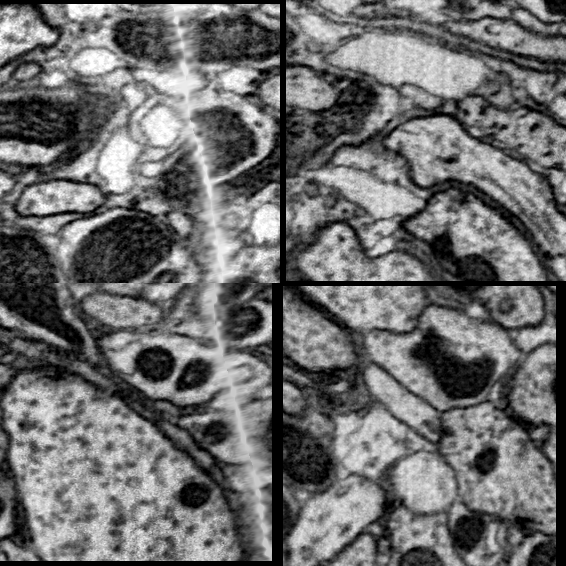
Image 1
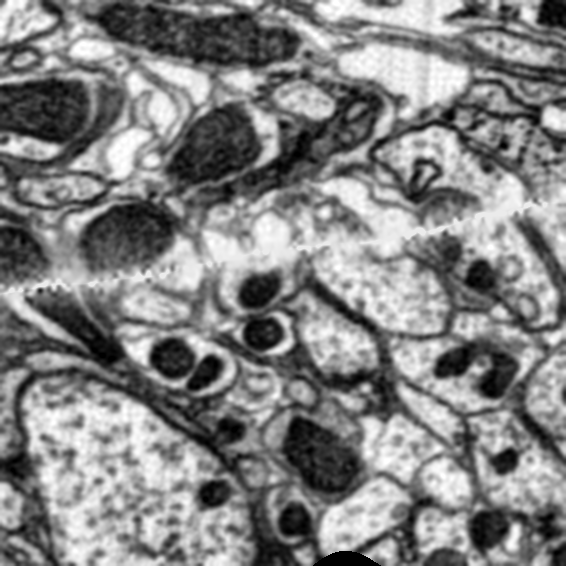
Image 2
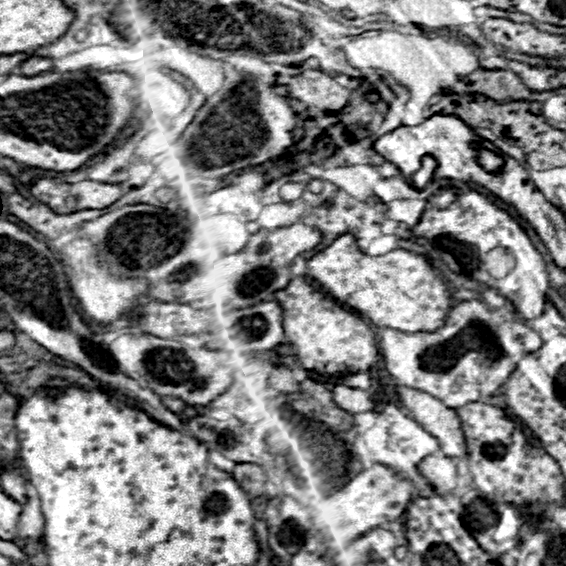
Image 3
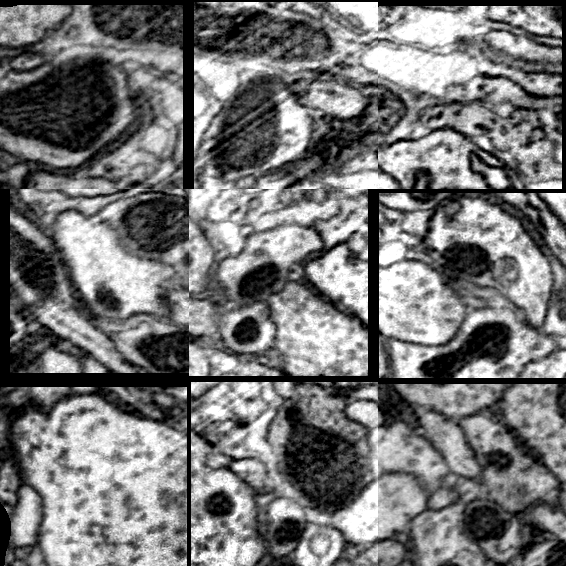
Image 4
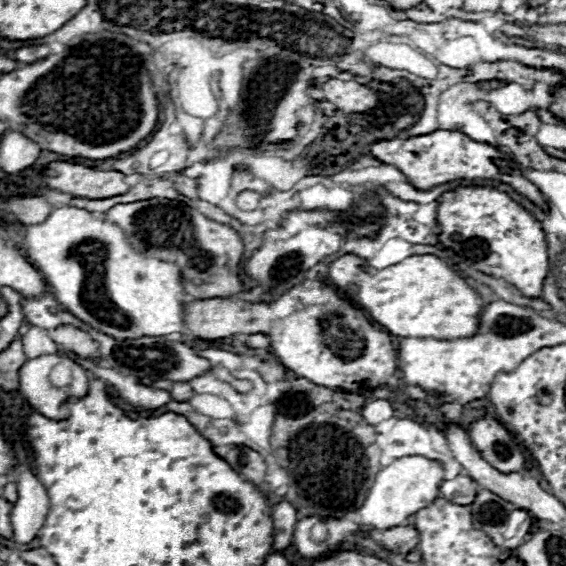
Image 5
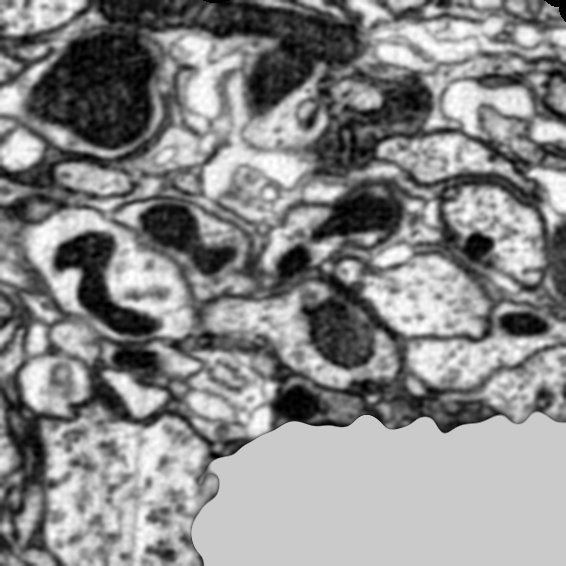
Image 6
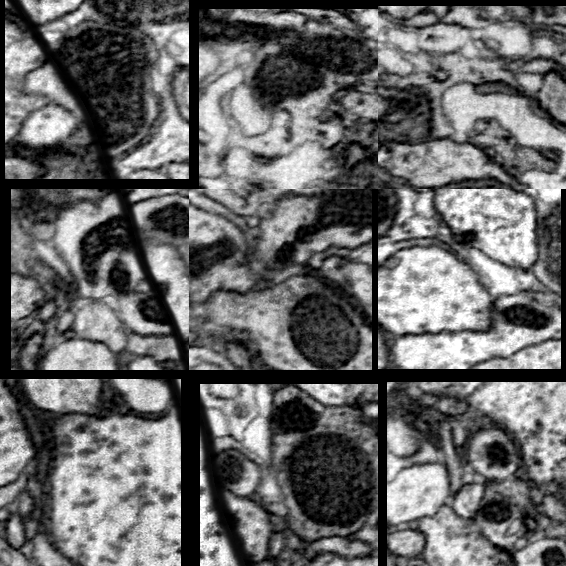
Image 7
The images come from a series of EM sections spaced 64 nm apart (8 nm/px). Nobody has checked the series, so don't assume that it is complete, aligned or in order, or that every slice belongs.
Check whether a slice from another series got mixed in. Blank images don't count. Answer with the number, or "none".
none

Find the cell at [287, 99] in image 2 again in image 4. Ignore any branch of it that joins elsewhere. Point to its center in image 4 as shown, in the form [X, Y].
[335, 99]

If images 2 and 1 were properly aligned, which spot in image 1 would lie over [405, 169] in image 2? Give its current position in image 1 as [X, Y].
[412, 157]

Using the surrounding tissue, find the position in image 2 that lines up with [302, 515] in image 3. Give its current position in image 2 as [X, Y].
[304, 507]

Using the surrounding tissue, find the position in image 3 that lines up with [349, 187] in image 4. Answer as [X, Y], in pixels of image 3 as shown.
[341, 178]

